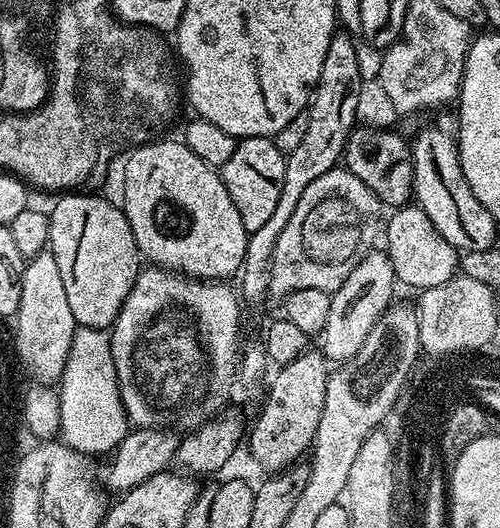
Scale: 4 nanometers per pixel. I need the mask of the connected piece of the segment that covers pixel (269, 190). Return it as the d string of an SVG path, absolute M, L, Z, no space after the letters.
M242 138L238 141L231 160L219 167L227 196L239 211L239 220L243 220L246 232L261 229L275 213L280 192L283 189L286 155L281 153L273 138Z

